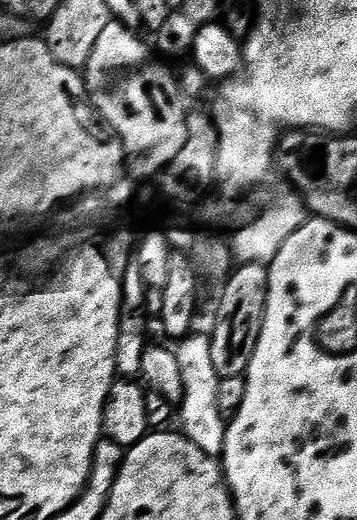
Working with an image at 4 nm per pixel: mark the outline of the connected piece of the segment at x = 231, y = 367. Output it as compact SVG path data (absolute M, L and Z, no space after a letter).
M259 262L237 265L227 275L224 284L224 291L220 294L220 307L216 310L216 327L210 330L210 356L214 360L216 373L221 378L244 376L247 375L252 353L258 344L264 319L268 295L268 266Z

